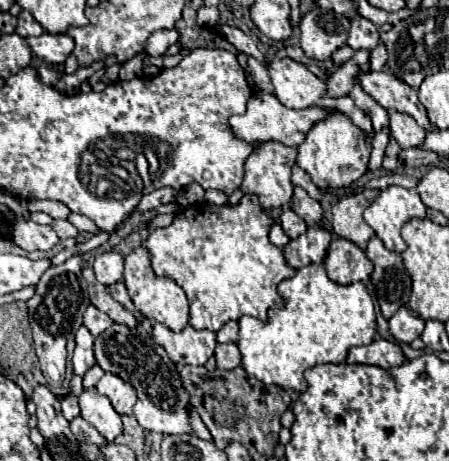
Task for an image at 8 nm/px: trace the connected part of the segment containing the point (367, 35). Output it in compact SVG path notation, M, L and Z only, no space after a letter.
M368 19L352 21L350 35L348 35L348 45L354 51L358 51L358 49L372 51L378 43L380 43L380 33L378 33L378 27L374 23L370 23Z

